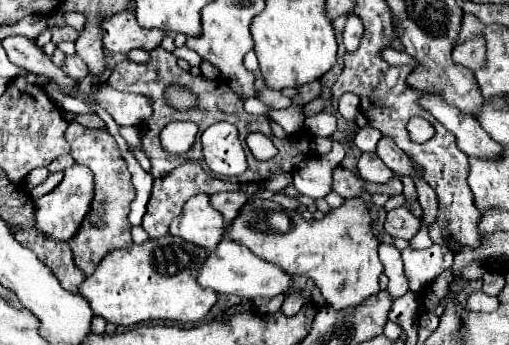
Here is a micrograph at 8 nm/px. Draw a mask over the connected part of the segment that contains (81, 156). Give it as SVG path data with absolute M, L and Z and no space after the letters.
M72 122L66 130L66 140L72 146L72 156L78 164L88 166L94 174L94 202L90 204L90 212L86 214L82 226L78 228L78 234L70 238L70 248L74 254L74 264L84 272L90 274L94 266L110 252L118 248L126 248L132 244L130 238L130 202L134 200L134 190L130 184L130 172L126 166L126 160L122 158L116 140L106 130L90 130L84 128L78 122Z

